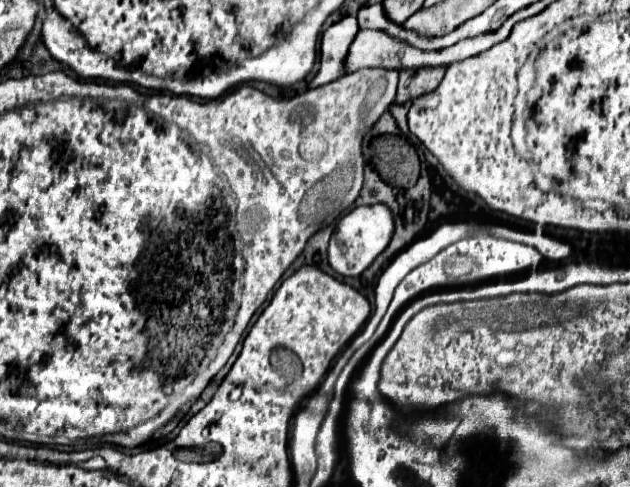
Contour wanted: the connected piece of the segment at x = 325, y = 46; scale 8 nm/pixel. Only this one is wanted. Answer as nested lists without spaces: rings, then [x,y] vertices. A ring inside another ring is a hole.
[[[344,16],[340,22],[332,24],[322,34],[322,56],[320,56],[320,70],[312,80],[310,88],[328,84],[344,76],[344,64],[350,50],[352,40],[358,34],[358,20],[356,16]]]

